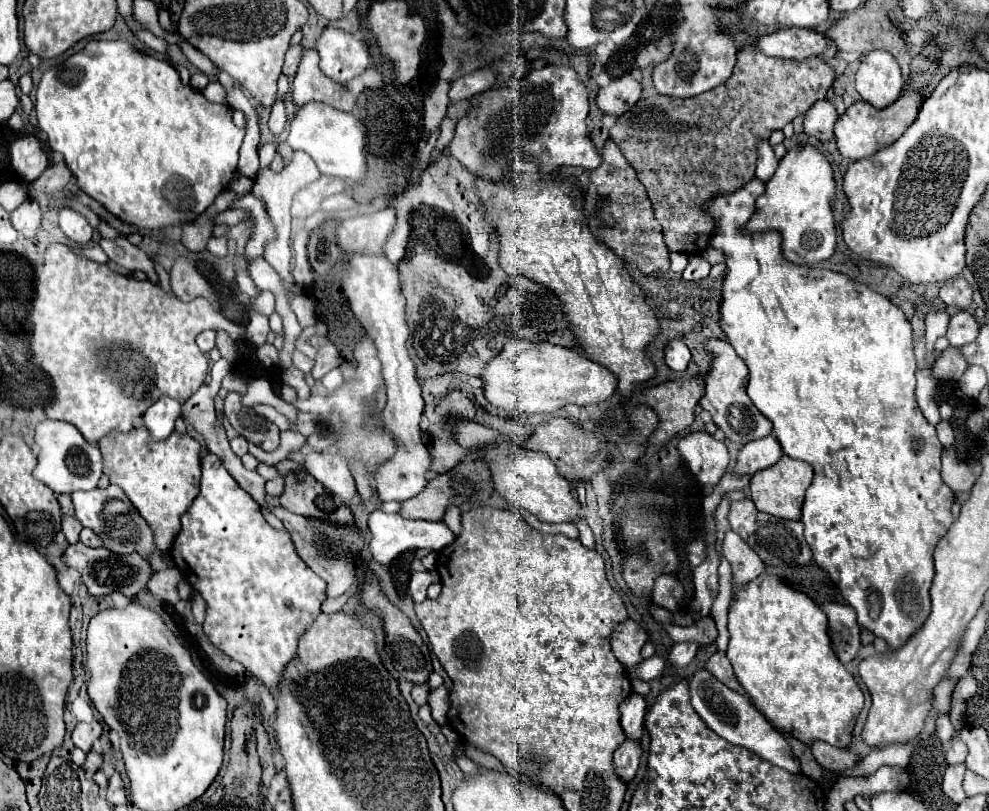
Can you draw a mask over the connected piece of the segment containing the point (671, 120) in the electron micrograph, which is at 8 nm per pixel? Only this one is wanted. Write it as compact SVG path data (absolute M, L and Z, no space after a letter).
M745 45L737 53L737 65L733 75L719 87L705 91L691 99L673 99L653 95L641 99L631 111L621 115L611 129L611 139L617 143L629 165L637 171L639 181L645 185L653 203L657 221L663 227L663 239L669 251L679 253L703 253L713 233L713 219L703 213L703 203L719 193L735 191L741 183L755 177L757 139L767 139L773 129L783 129L795 115L805 113L813 103L825 99L829 87L835 81L833 69L819 57L805 61L773 59L761 55L753 45Z

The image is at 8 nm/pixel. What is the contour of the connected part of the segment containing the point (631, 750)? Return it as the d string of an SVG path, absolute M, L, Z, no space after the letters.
M625 739L613 755L617 775L621 775L625 781L631 781L639 769L639 757L641 757L641 743L635 739Z

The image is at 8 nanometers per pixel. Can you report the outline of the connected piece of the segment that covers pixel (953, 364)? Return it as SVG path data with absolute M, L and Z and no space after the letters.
M949 347L949 349L943 351L943 355L939 357L939 361L933 365L933 375L937 379L959 379L965 373L967 367L969 365L961 357L959 349Z

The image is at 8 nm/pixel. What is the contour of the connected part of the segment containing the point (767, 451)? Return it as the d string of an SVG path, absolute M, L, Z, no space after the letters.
M773 435L751 441L739 449L735 467L731 467L729 473L739 475L739 477L753 477L757 471L763 471L775 465L781 459L781 455L783 455L781 445Z

